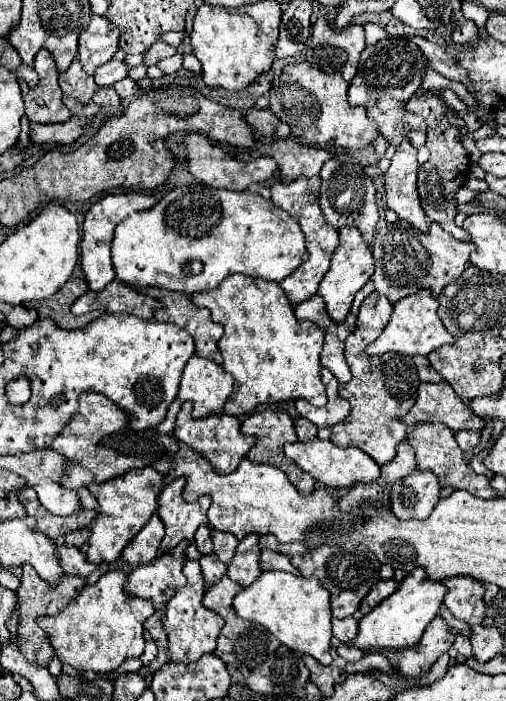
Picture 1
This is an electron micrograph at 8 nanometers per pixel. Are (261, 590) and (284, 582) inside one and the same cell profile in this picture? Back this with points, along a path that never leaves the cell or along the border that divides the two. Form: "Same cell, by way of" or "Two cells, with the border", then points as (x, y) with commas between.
Same cell, by way of (272, 585)

